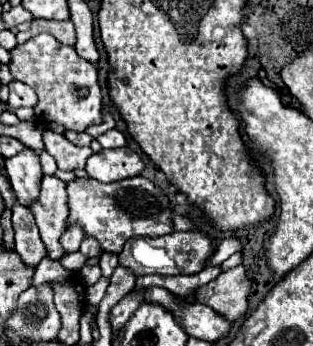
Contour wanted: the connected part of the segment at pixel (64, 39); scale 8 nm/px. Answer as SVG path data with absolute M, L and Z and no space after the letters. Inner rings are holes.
M34 20L32 28L28 32L18 32L16 34L16 40L18 40L18 44L24 44L30 38L38 36L40 32L52 34L60 44L74 46L74 24L72 24L72 20L66 20L66 22L58 22L58 20Z

